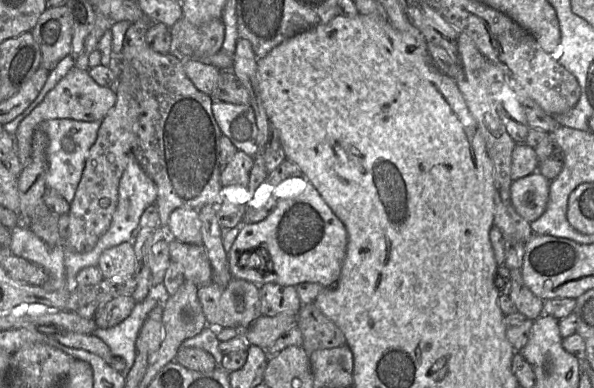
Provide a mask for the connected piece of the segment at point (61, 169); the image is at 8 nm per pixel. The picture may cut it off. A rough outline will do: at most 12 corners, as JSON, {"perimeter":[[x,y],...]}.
{"perimeter":[[52,119],[48,190],[69,204],[101,121]]}

